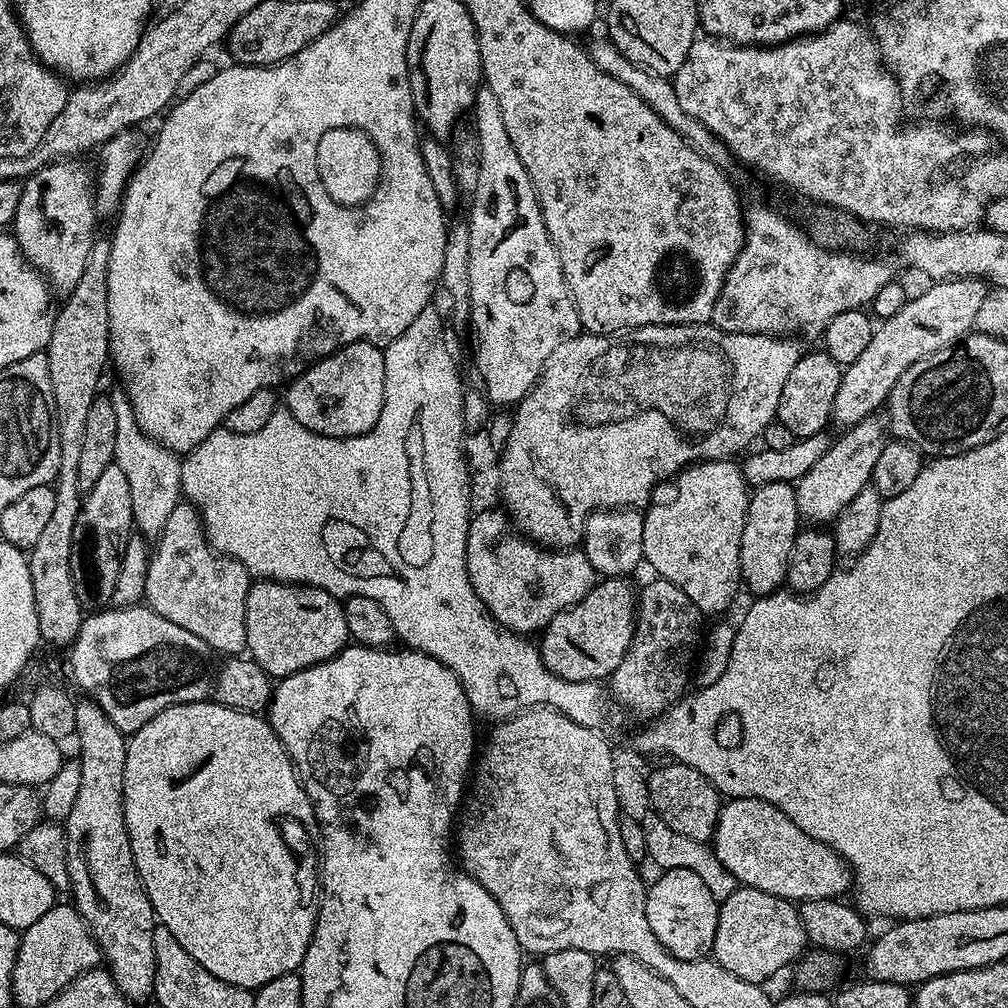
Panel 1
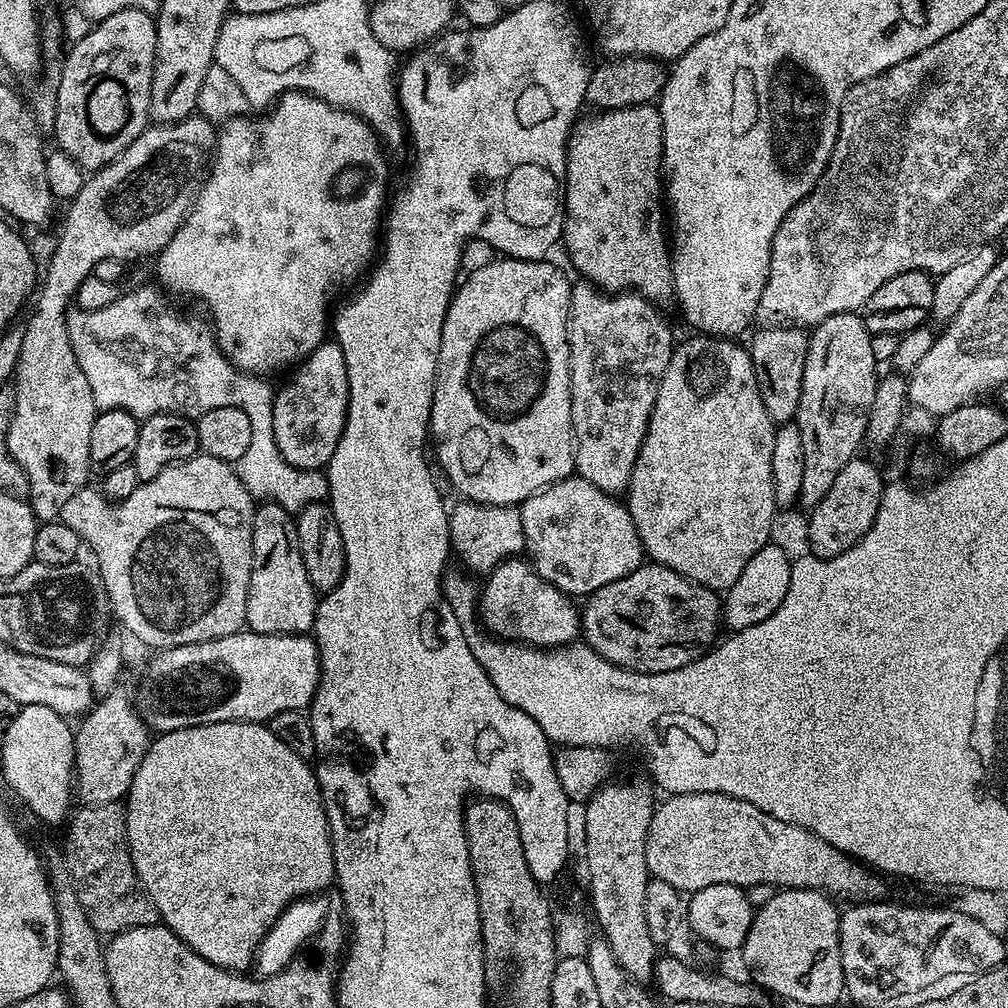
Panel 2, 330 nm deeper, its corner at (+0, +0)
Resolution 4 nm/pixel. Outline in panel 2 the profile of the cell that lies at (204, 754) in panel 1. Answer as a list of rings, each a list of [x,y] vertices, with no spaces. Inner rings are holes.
[[[237,720],[214,722],[159,733],[149,743],[146,754],[134,774],[134,782],[130,782],[124,817],[132,865],[138,874],[140,884],[156,908],[157,917],[165,928],[169,928],[177,938],[186,942],[190,950],[202,954],[206,962],[214,962],[214,966],[228,968],[232,972],[244,972],[253,967],[256,948],[262,942],[263,936],[271,930],[278,917],[292,903],[304,897],[323,893],[323,888],[331,889],[336,879],[332,831],[328,828],[328,815],[324,809],[317,773],[309,761],[298,758],[298,754],[294,754],[294,750],[290,750],[286,742],[279,740],[264,722],[259,724],[247,724]]]

